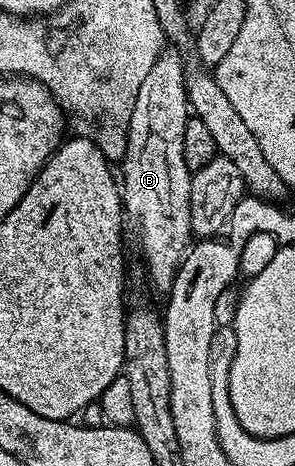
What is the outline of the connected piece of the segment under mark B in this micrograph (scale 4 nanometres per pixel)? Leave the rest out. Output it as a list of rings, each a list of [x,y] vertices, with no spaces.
[[[164,49],[156,57],[156,61],[152,65],[152,69],[148,69],[148,77],[144,77],[144,81],[140,84],[140,93],[136,93],[136,105],[132,109],[132,121],[128,125],[128,133],[126,134],[126,152],[120,161],[122,167],[122,175],[120,171],[120,190],[122,192],[122,206],[125,214],[134,218],[134,223],[138,226],[138,243],[142,246],[142,255],[146,258],[146,271],[150,274],[150,279],[154,282],[154,287],[162,293],[169,292],[170,286],[174,284],[174,278],[178,272],[178,265],[182,261],[184,252],[191,246],[192,232],[190,229],[190,176],[191,171],[184,161],[184,125],[186,120],[191,118],[192,112],[190,104],[186,101],[186,71],[184,68],[183,56],[178,56],[179,52],[174,49]]]

